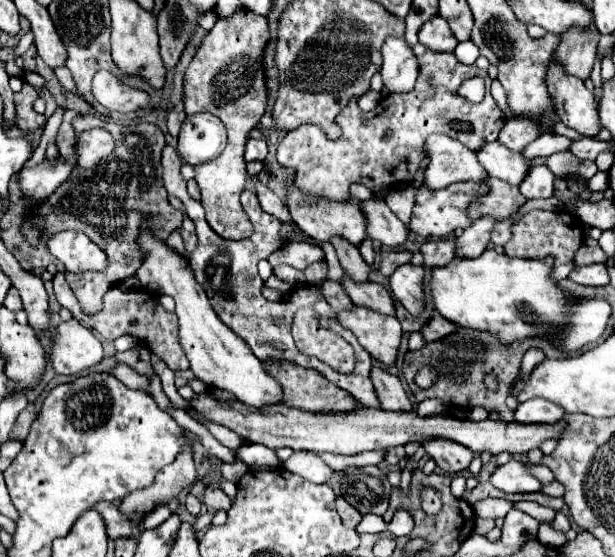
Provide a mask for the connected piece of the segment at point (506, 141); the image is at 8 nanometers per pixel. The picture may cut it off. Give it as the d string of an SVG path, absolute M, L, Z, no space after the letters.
M507 120L505 128L499 134L499 142L513 152L521 152L539 136L539 124L531 124L531 120Z

